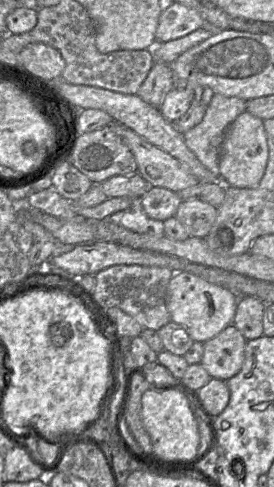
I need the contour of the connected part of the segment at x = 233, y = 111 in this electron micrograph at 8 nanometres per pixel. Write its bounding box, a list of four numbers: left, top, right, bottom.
[184,94,247,177]

